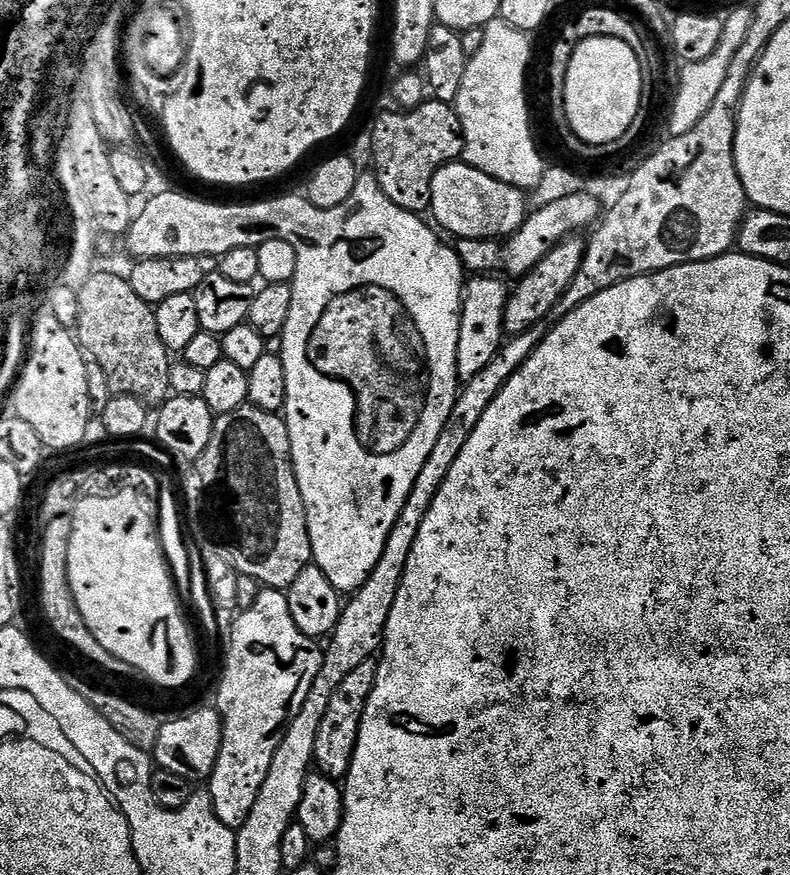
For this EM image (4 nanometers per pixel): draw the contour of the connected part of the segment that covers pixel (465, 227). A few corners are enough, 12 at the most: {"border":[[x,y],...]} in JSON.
{"border":[[467,162],[440,167],[430,216],[455,239],[507,238],[525,191]]}

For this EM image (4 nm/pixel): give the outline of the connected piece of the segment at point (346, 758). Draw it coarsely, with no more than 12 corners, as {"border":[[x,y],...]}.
{"border":[[362,662],[330,698],[315,767],[347,777],[378,679]]}

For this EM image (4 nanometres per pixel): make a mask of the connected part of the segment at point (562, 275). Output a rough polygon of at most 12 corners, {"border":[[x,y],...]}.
{"border":[[573,234],[519,277],[506,302],[509,337],[549,319],[582,266]]}

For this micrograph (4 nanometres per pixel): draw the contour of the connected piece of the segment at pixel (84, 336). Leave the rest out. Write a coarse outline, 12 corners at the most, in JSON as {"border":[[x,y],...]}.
{"border":[[95,271],[74,332],[112,396],[159,408],[172,356],[153,305]]}

